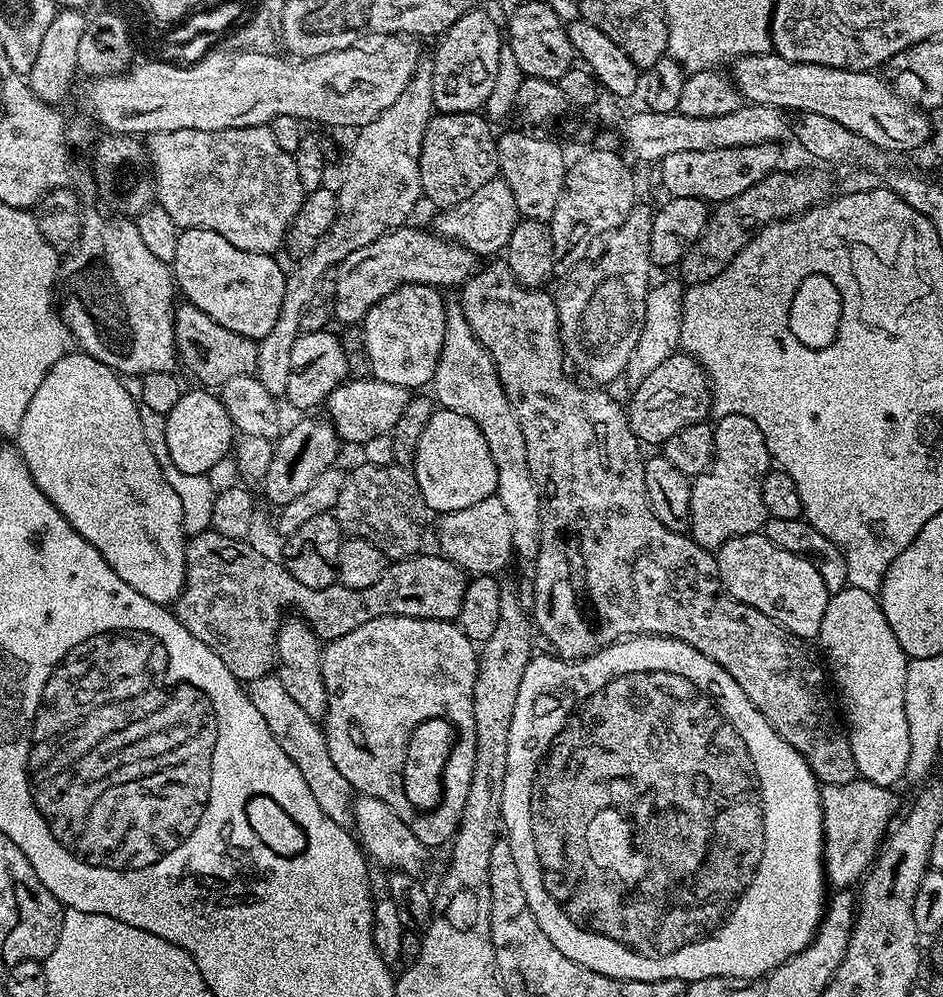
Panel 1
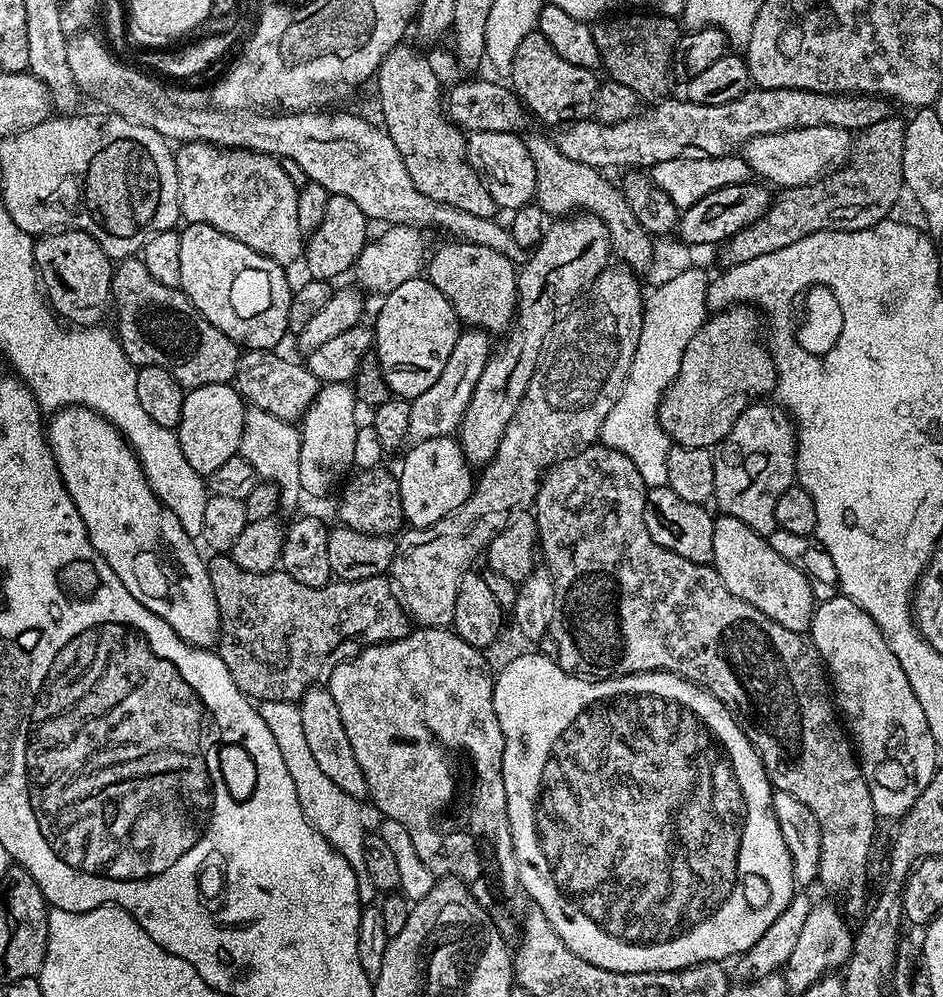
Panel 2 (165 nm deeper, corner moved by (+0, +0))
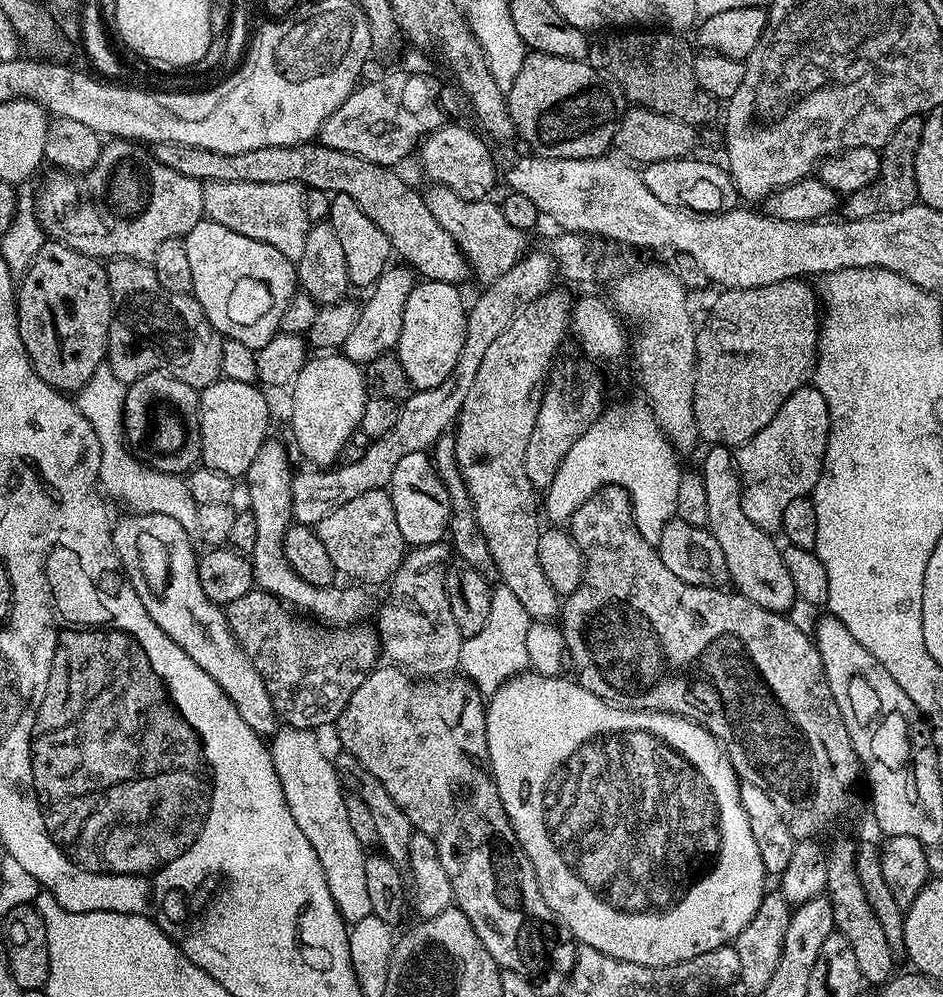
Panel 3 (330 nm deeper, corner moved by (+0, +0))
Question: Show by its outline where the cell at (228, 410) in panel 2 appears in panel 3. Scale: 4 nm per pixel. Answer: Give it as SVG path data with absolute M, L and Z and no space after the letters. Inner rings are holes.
M227 378L199 389L200 458L203 467L213 468L233 478L247 477L250 464L270 436L268 400L259 390L255 383L247 384Z

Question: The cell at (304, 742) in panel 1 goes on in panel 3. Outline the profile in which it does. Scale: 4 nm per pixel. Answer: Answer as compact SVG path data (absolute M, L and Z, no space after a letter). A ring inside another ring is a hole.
M277 727L276 735L271 737L270 751L274 770L278 774L278 782L282 782L282 794L286 798L286 806L290 806L290 814L294 822L298 822L298 830L306 834L306 842L314 846L314 854L318 854L318 862L322 862L322 874L326 874L326 886L330 886L330 898L334 898L334 906L338 906L338 914L342 914L344 923L352 925L362 918L372 915L369 894L365 887L366 849L354 838L354 830L346 815L346 792L340 778L336 774L336 765L324 753L315 731L310 728Z

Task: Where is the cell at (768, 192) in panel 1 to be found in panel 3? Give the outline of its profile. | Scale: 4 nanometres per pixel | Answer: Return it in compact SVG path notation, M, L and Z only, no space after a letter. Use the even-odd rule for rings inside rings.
M923 115L911 116L894 130L894 134L884 143L880 152L880 176L870 186L866 186L857 192L847 193L842 204L842 216L846 220L861 220L862 218L874 218L883 216L885 212L897 212L903 208L909 208L917 203L915 184L915 152L919 144L919 136L925 117Z

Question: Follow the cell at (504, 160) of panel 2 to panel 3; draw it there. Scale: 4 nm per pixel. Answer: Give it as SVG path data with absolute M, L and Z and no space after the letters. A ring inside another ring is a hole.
M445 122L441 128L435 128L424 137L418 145L418 157L429 181L445 184L454 190L454 194L465 196L468 200L485 199L496 184L496 164L492 161L491 150L484 145L485 137L480 136L475 136L460 124Z

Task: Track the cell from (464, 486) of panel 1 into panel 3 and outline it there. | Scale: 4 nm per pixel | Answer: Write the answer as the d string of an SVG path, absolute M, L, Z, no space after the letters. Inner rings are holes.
M427 451L406 454L406 458L398 462L390 491L394 502L394 518L398 518L398 530L402 530L405 545L421 548L427 544L439 544L445 539L452 507L446 486L442 486L442 478L438 478Z

